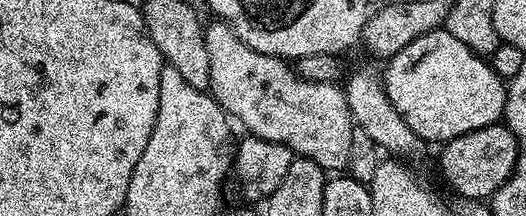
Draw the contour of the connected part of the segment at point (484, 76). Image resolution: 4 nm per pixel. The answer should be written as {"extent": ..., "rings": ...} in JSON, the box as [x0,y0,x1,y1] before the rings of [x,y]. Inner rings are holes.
{"extent":[382,29,508,145],"rings":[[[443,29],[431,31],[406,45],[398,53],[394,53],[392,58],[387,60],[383,68],[382,78],[384,81],[384,92],[388,94],[390,105],[429,144],[437,143],[443,145],[449,139],[462,137],[462,133],[470,133],[482,129],[491,123],[501,122],[508,96],[508,88],[505,80],[500,80],[500,75],[491,67],[489,60],[485,56],[477,55],[462,41],[458,41],[448,31]]]}

